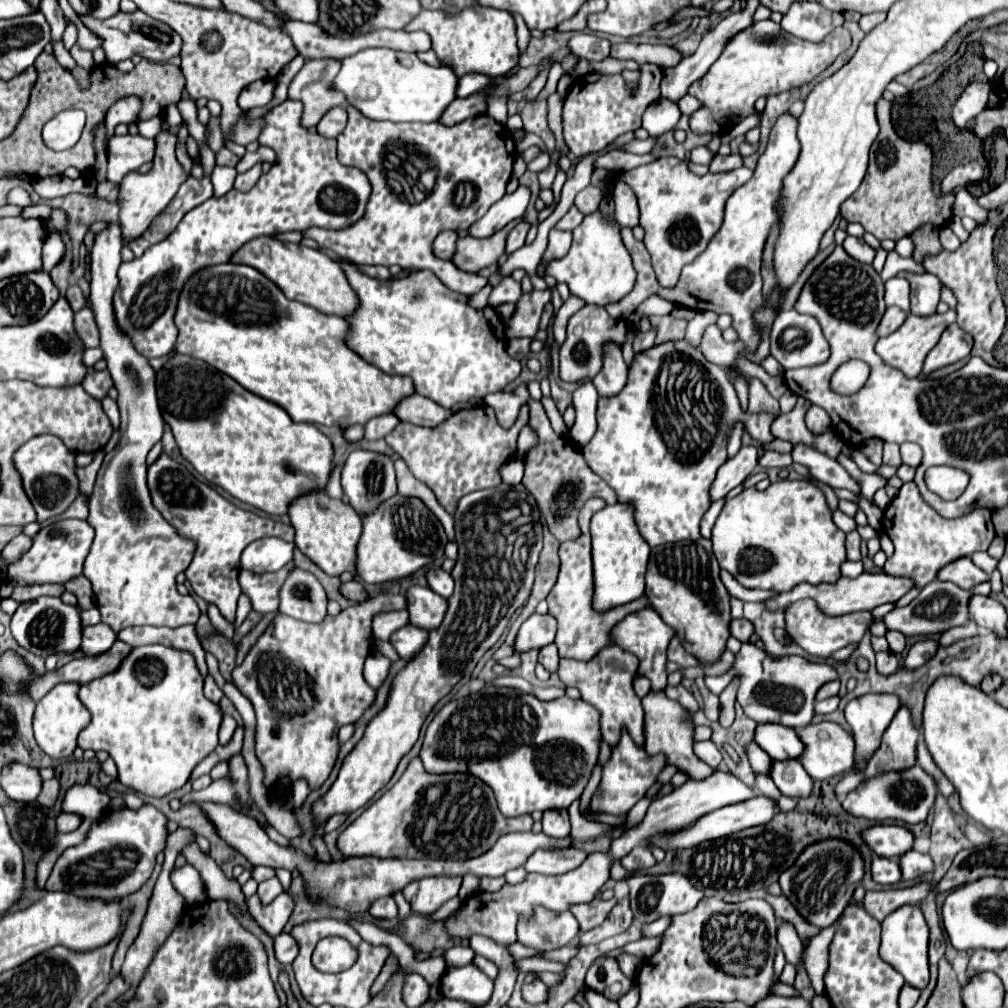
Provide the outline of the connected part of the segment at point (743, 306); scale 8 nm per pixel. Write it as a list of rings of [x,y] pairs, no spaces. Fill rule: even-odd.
[[[782,114],[778,118],[778,122],[774,124],[774,128],[770,132],[766,152],[760,156],[760,160],[756,164],[754,176],[728,198],[726,208],[724,208],[724,220],[722,220],[718,234],[714,234],[714,238],[706,246],[706,250],[694,262],[690,262],[682,268],[680,280],[678,280],[676,288],[672,288],[672,292],[664,292],[664,288],[658,286],[656,274],[652,270],[650,254],[648,254],[644,242],[634,240],[630,228],[620,230],[624,246],[628,248],[628,252],[634,260],[638,278],[628,296],[624,296],[618,304],[608,306],[610,316],[628,318],[636,310],[638,304],[642,304],[646,298],[656,294],[678,306],[686,306],[686,308],[694,308],[694,310],[714,310],[716,314],[730,314],[732,328],[738,332],[738,338],[746,344],[746,348],[754,350],[754,346],[758,344],[758,334],[756,334],[752,314],[758,306],[762,306],[762,278],[760,278],[762,250],[764,250],[764,242],[768,238],[770,228],[774,224],[778,224],[778,214],[776,214],[774,206],[776,206],[776,200],[782,190],[782,178],[792,170],[792,166],[796,164],[798,154],[800,154],[796,126],[798,126],[798,122],[790,114]]]

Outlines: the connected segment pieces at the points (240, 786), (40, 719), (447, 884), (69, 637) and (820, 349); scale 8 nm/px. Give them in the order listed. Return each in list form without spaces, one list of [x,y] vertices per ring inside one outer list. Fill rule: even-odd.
[[[236,754],[228,760],[228,776],[214,780],[212,786],[204,788],[200,791],[191,791],[181,798],[182,803],[189,802],[220,802],[220,804],[228,804],[230,808],[234,808],[240,814],[246,814],[250,818],[254,818],[262,828],[268,826],[266,816],[260,812],[260,808],[256,808],[254,800],[250,798],[250,786],[248,786],[248,768],[246,762],[242,758],[242,754]]]
[[[76,682],[58,684],[36,704],[34,712],[36,744],[42,748],[42,752],[46,752],[54,760],[64,760],[72,756],[80,730],[90,722],[90,712],[78,700],[78,688],[80,686]]]
[[[426,876],[406,884],[404,898],[410,902],[412,910],[422,914],[436,912],[446,900],[458,894],[462,884],[460,876]]]
[[[42,596],[32,602],[22,604],[10,622],[12,636],[16,642],[34,652],[36,656],[50,656],[50,654],[72,654],[80,648],[82,642],[82,622],[80,622],[80,612],[74,606],[64,604],[60,598],[52,596]]]
[[[782,310],[776,320],[774,320],[774,326],[772,326],[772,336],[770,336],[770,350],[772,350],[772,356],[782,364],[784,370],[790,370],[790,368],[802,368],[802,366],[816,366],[816,364],[822,364],[828,356],[830,356],[830,346],[822,334],[822,328],[818,324],[818,320],[814,320],[814,316],[808,316],[808,314],[800,314],[796,310]],[[786,330],[790,330],[790,336],[796,336],[796,338],[788,338],[786,336]]]

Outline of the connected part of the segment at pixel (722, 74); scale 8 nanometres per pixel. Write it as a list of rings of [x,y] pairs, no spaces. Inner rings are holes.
[[[762,20],[736,34],[724,48],[722,56],[714,66],[694,82],[688,89],[690,96],[696,96],[702,102],[702,108],[690,116],[690,128],[696,134],[714,134],[724,132],[728,126],[736,126],[746,116],[754,114],[754,102],[760,96],[778,94],[790,88],[798,88],[822,70],[826,70],[838,54],[848,50],[852,44],[850,32],[846,28],[836,28],[820,44],[798,40],[796,36],[784,36],[780,24],[772,20]],[[708,92],[708,94],[706,94]]]

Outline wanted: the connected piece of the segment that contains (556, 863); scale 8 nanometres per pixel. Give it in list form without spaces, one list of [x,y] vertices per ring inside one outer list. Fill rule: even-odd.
[[[566,848],[566,850],[536,850],[528,858],[524,868],[528,872],[556,876],[556,874],[566,874],[566,872],[574,870],[578,864],[582,864],[582,860],[586,856],[588,856],[588,852],[576,850],[576,848]]]

